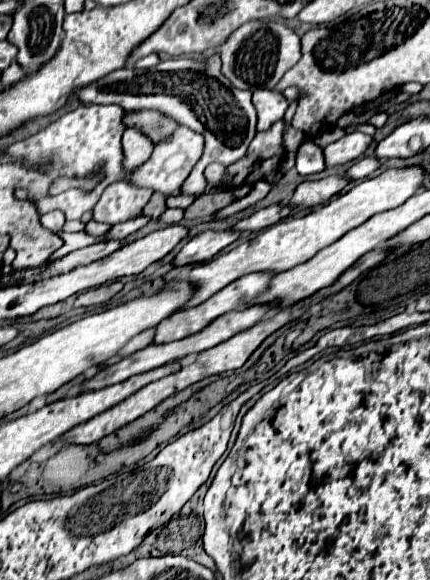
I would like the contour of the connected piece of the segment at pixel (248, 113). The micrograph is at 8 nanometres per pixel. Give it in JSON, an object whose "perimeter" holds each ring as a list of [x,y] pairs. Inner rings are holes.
{"perimeter":[[[208,56],[206,60],[198,58],[176,58],[158,62],[150,70],[120,68],[104,78],[82,86],[76,90],[76,96],[82,104],[118,104],[124,110],[150,108],[172,116],[178,124],[188,126],[194,132],[200,132],[206,140],[204,154],[198,160],[196,168],[184,182],[184,194],[200,196],[206,188],[202,176],[204,168],[210,162],[220,162],[230,166],[246,156],[248,144],[256,136],[256,108],[252,104],[248,90],[232,88],[230,80],[220,72],[220,56]]]}

